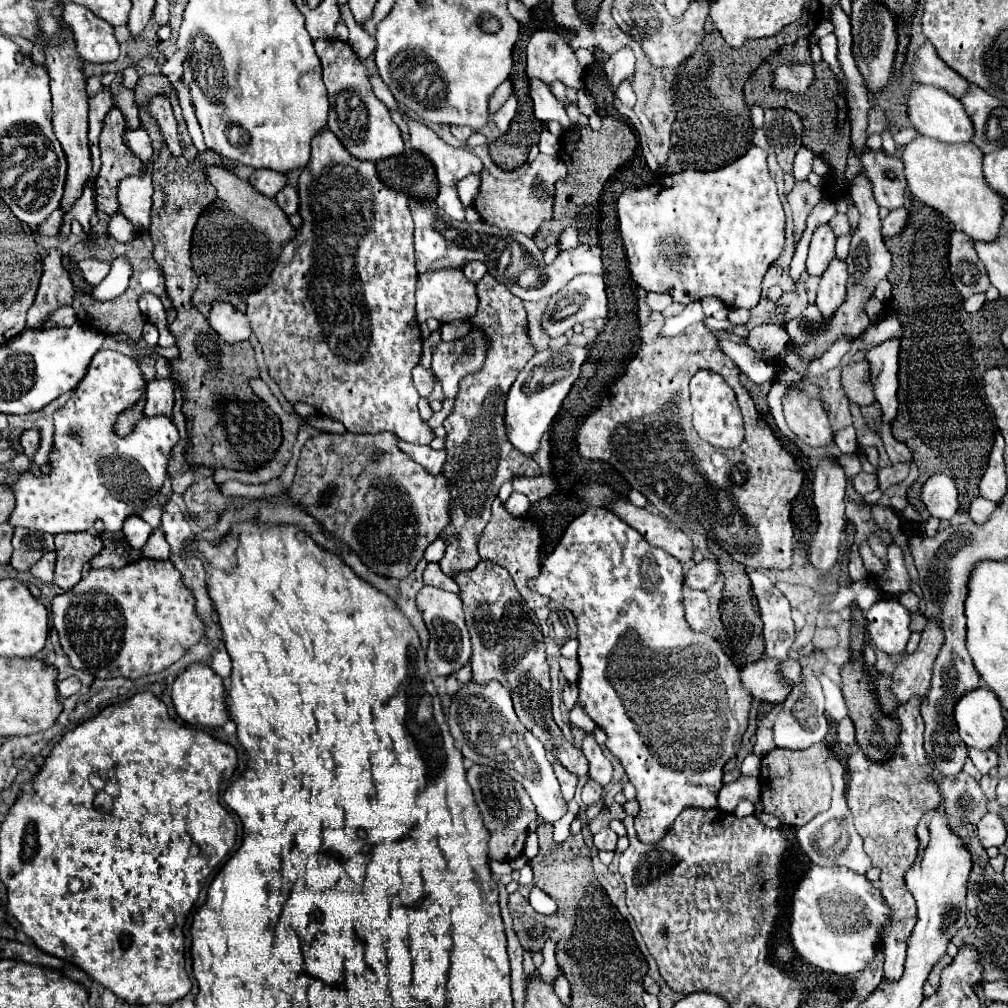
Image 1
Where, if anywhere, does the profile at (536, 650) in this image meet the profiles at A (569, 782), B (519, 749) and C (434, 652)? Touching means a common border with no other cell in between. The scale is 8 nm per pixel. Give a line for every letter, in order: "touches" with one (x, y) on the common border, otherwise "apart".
A: touches (567, 769)
B: touches (513, 709)
C: touches (467, 629)

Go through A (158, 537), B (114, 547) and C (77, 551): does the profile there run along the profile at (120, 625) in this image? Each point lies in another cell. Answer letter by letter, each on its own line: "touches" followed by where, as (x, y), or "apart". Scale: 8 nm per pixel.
A: touches (155, 558)
B: touches (110, 566)
C: touches (73, 586)

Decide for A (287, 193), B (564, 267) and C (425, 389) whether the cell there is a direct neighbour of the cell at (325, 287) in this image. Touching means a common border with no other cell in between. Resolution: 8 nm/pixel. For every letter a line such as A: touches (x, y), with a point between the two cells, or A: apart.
A: touches (298, 199)
B: touches (412, 233)
C: touches (413, 382)

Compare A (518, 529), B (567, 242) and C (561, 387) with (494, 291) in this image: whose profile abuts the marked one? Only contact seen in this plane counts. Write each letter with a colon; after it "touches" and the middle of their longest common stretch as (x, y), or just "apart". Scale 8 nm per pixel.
A: touches (483, 528)
B: apart
C: touches (504, 412)

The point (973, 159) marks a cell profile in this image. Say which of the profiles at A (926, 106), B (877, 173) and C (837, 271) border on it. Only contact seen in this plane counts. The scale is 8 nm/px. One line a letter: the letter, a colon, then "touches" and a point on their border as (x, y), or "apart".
A: touches (942, 141)
B: touches (904, 173)
C: apart

